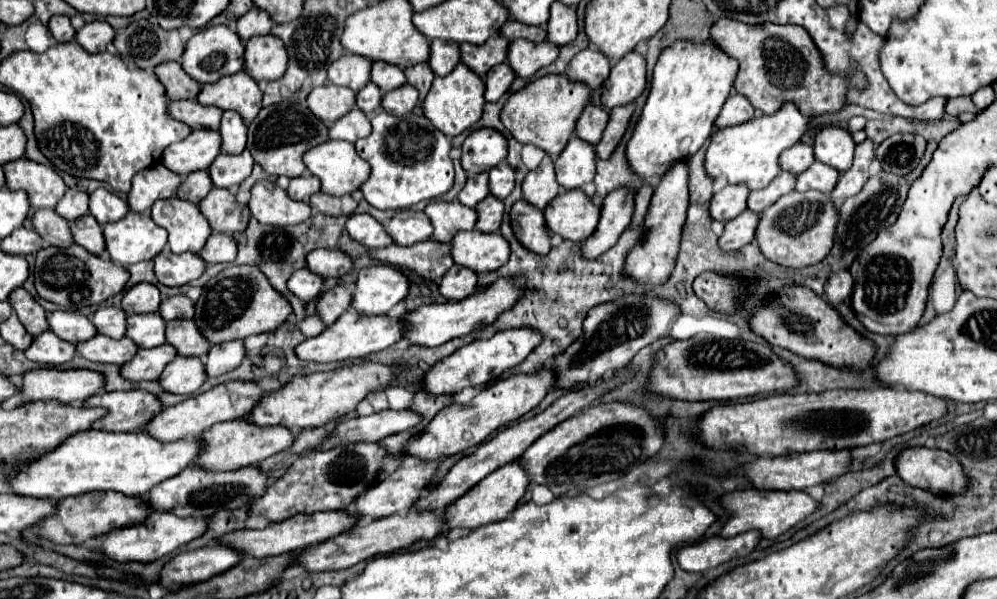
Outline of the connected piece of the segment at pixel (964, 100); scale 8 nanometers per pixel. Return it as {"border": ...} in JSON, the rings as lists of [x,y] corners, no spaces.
{"border":[[[970,96],[949,99],[946,104],[945,110],[952,116],[957,116],[963,112],[972,112],[974,114],[981,113],[981,111],[978,110],[972,102]]]}

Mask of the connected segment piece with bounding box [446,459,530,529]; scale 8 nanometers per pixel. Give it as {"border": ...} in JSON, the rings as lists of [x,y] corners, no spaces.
{"border":[[[518,459],[510,461],[508,465],[502,465],[500,469],[492,471],[488,477],[484,477],[476,487],[472,487],[466,495],[462,495],[454,505],[446,511],[446,529],[456,527],[480,527],[488,523],[496,523],[506,519],[522,501],[526,487],[530,485],[526,469],[520,465]]]}

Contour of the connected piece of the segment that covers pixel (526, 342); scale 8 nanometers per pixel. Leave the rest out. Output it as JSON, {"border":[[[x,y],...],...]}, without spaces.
{"border":[[[506,329],[500,333],[494,333],[490,339],[476,339],[468,345],[464,345],[462,349],[454,351],[450,357],[442,359],[440,363],[436,363],[424,379],[424,389],[432,395],[440,395],[440,393],[458,393],[464,387],[470,385],[484,385],[490,383],[492,377],[498,379],[504,371],[520,365],[528,353],[532,353],[532,349],[536,349],[536,345],[540,345],[542,337],[540,333],[536,333],[536,329]]]}

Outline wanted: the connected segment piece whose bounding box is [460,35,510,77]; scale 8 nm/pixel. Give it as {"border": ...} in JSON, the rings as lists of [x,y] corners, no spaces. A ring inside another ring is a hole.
{"border":[[[492,35],[484,45],[460,45],[462,63],[468,65],[480,77],[484,77],[488,69],[506,61],[508,45],[510,43],[504,41],[500,35]]]}

